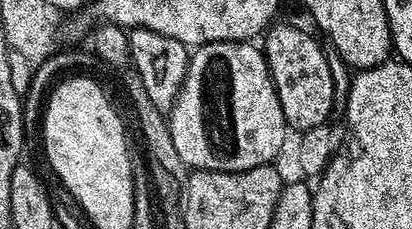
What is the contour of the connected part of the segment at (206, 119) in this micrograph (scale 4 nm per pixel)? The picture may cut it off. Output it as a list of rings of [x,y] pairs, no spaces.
[[[222,40],[216,44],[198,45],[190,53],[185,82],[169,113],[169,127],[173,134],[173,147],[177,154],[181,154],[181,162],[188,169],[240,172],[272,163],[285,141],[288,127],[266,56],[251,42]]]

